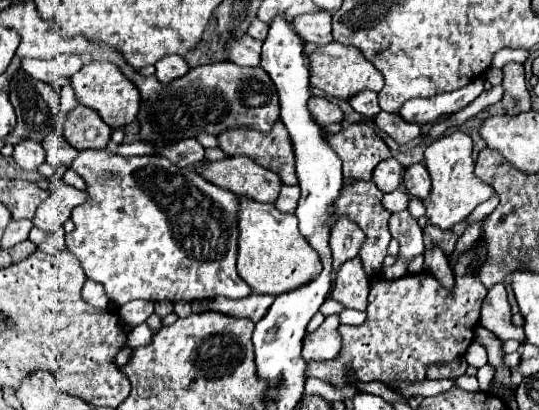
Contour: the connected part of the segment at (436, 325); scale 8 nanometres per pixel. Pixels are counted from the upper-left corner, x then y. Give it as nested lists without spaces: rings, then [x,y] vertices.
[[[477,241],[463,251],[453,263],[453,291],[445,289],[429,271],[415,275],[407,273],[397,281],[391,281],[383,275],[373,275],[365,323],[359,326],[341,325],[339,333],[343,337],[343,347],[339,355],[331,361],[311,361],[307,377],[323,379],[333,387],[345,387],[349,385],[345,367],[353,367],[355,375],[363,383],[423,381],[429,365],[461,357],[475,339],[479,309],[487,295],[487,289],[473,273],[483,265],[485,259],[487,249],[483,241]]]

